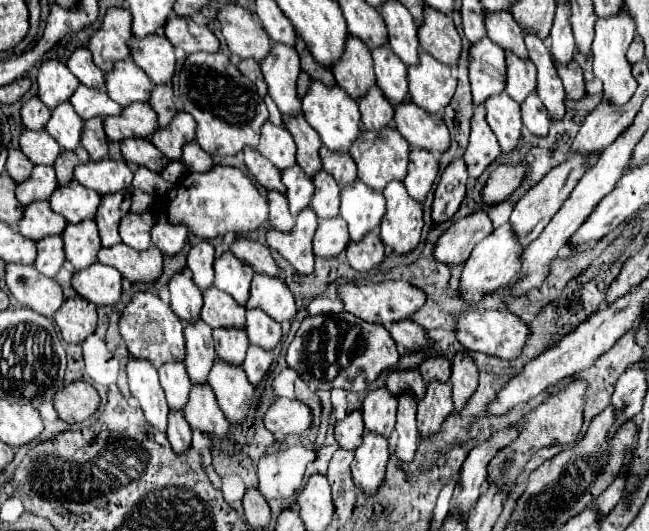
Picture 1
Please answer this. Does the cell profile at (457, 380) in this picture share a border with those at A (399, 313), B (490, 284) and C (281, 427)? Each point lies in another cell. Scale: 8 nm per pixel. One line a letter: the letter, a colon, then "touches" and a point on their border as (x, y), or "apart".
A: apart
B: apart
C: apart

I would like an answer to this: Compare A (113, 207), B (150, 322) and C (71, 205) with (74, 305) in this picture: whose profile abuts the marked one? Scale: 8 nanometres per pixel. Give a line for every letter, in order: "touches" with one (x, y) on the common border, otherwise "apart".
A: apart
B: apart
C: apart

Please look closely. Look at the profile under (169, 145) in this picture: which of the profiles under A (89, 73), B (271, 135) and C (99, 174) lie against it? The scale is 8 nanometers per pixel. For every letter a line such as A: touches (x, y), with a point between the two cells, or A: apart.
A: apart
B: apart
C: apart

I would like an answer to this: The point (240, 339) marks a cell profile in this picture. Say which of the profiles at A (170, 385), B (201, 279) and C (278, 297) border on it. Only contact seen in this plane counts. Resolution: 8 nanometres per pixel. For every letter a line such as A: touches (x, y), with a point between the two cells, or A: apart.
A: apart
B: apart
C: apart

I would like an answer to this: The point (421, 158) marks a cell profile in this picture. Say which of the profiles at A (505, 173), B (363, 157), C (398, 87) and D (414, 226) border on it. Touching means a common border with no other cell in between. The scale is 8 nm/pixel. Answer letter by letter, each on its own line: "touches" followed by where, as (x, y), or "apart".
A: apart
B: touches (407, 163)
C: apart
D: touches (410, 195)

